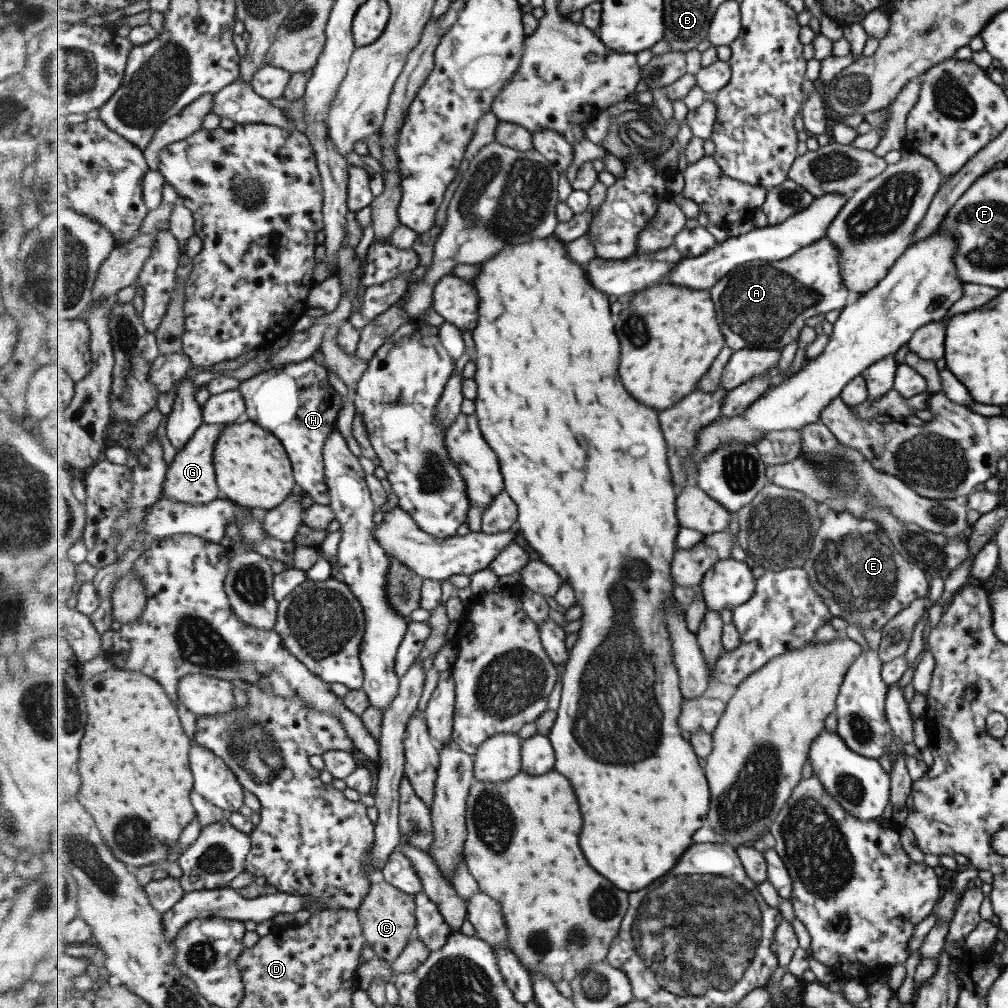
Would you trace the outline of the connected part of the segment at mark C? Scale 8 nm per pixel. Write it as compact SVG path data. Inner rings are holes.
M378 879L358 910L366 943L374 950L376 957L389 962L397 960L416 936L416 896L402 892L398 887Z

